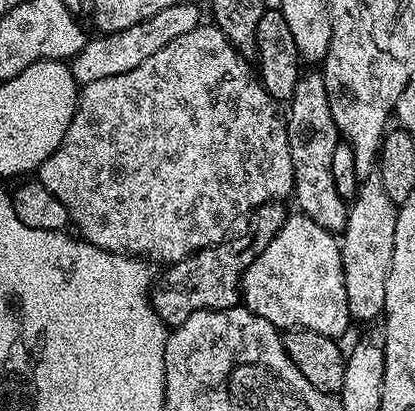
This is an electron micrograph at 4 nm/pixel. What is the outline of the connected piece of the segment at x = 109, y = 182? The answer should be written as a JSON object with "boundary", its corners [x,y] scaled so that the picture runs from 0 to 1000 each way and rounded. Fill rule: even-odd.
{"boundary":[[[482,63],[455,73],[455,83],[436,83],[436,92],[417,92],[417,102],[407,102],[407,112],[388,112],[388,122],[378,122],[378,131],[359,131],[359,141],[349,141],[349,151],[340,151],[340,161],[320,161],[320,170],[311,170],[301,180],[282,180],[263,190],[243,190],[234,200],[214,200],[198,207],[190,226],[190,253],[181,263],[176,287],[166,297],[166,316],[157,316],[157,336],[145,345],[128,375],[118,384],[108,384],[104,401],[89,414],[89,436],[94,445],[118,462],[118,472],[128,472],[137,482],[137,491],[147,491],[147,501],[157,501],[161,523],[173,547],[183,545],[190,552],[188,572],[198,582],[210,584],[224,599],[253,603],[260,608],[316,608],[306,603],[328,603],[328,616],[352,618],[357,625],[376,623],[383,633],[395,633],[395,645],[410,647],[427,640],[429,633],[441,633],[451,623],[463,623],[467,613],[482,613],[487,603],[501,603],[516,594],[530,594],[533,586],[549,582],[559,572],[566,543],[583,530],[586,523],[612,518],[617,511],[634,504],[639,496],[680,489],[680,477],[699,479],[711,455],[711,416],[706,414],[706,384],[701,382],[701,358],[692,343],[692,307],[687,299],[684,275],[672,275],[675,255],[663,241],[634,217],[631,202],[610,192],[610,175],[595,168],[598,148],[576,134],[566,114],[547,97],[547,88],[535,73],[516,63]]]}

